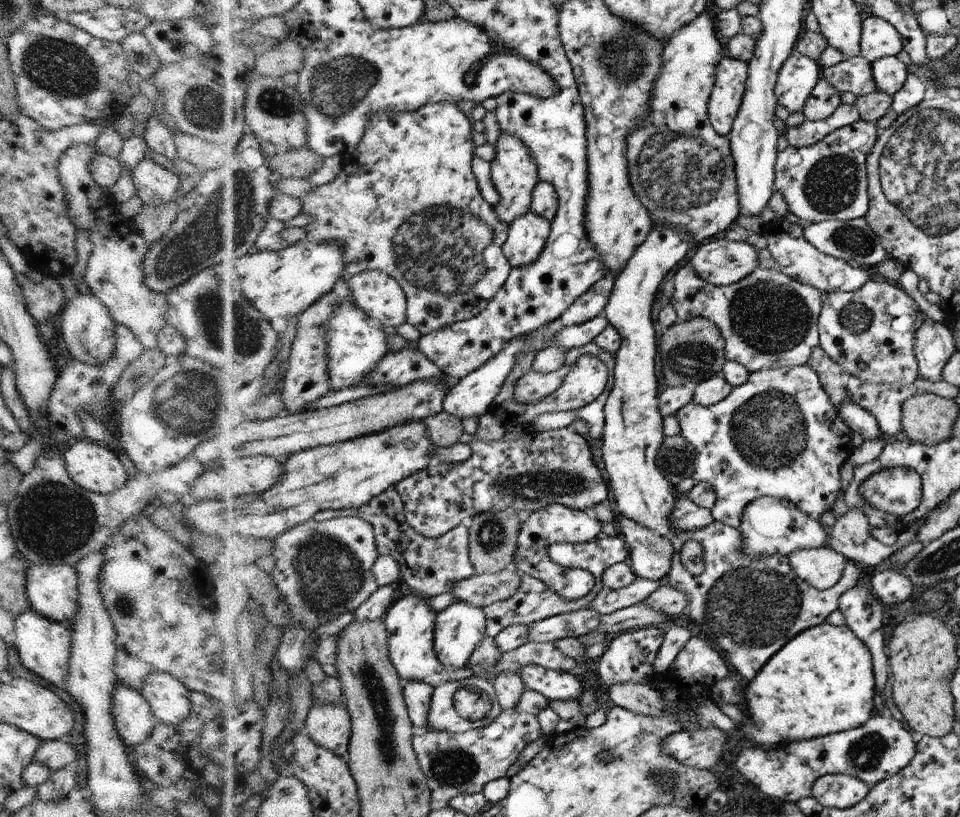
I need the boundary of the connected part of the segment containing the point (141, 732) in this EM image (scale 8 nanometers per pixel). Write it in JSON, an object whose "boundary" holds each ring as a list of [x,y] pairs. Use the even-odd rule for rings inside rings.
{"boundary":[[[118,682],[113,694],[112,716],[120,740],[129,750],[142,744],[158,723],[150,703],[140,691]]]}

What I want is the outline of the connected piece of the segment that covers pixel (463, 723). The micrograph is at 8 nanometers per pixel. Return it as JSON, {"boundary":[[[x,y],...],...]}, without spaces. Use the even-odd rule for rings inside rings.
{"boundary":[[[472,676],[466,680],[448,681],[435,688],[435,699],[432,703],[430,724],[436,731],[465,733],[474,729],[487,727],[502,714],[501,706],[496,698],[495,688],[490,681]],[[464,686],[477,686],[488,694],[492,708],[489,714],[479,721],[462,718],[456,710],[456,692]]]}

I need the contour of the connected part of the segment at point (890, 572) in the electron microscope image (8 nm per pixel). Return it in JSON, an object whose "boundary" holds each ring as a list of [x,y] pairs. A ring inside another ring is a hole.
{"boundary":[[[882,567],[873,573],[871,581],[875,596],[886,606],[902,604],[915,593],[912,580],[900,570],[900,567]]]}

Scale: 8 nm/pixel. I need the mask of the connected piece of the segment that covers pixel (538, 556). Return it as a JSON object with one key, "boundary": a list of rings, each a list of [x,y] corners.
{"boundary":[[[552,503],[547,507],[534,511],[519,532],[518,550],[515,552],[515,570],[521,576],[530,575],[548,588],[557,592],[567,600],[575,600],[585,596],[594,586],[595,578],[591,572],[582,568],[560,566],[552,562],[547,548],[554,543],[587,543],[602,535],[602,522],[594,520],[585,511],[568,508],[560,503]]]}

